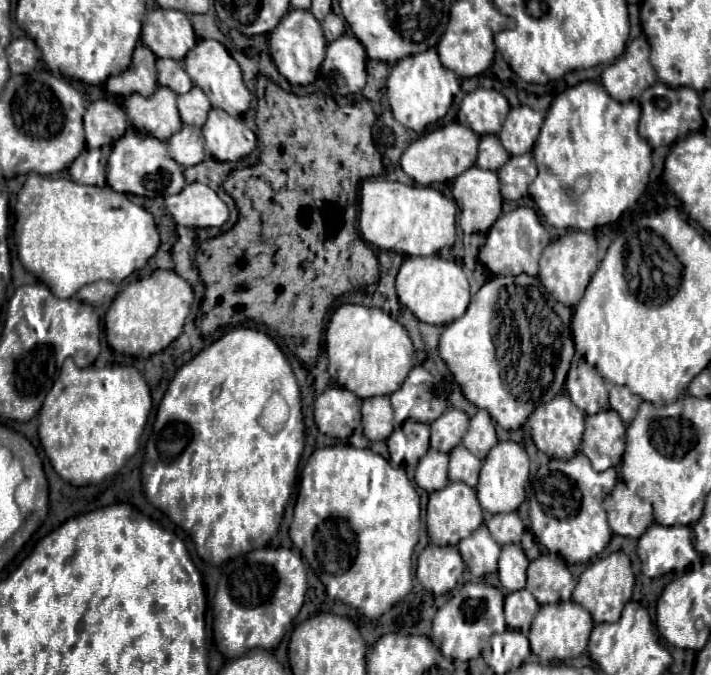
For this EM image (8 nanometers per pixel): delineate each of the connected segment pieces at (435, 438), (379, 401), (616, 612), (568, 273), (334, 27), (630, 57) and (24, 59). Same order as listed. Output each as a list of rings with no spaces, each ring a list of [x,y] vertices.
[[[447,409],[443,417],[431,423],[431,449],[449,453],[455,445],[461,443],[469,427],[469,417],[465,411]]]
[[[369,397],[361,407],[363,429],[369,441],[385,441],[393,431],[393,409],[389,397]]]
[[[617,551],[603,559],[597,559],[581,573],[579,583],[573,591],[573,601],[583,605],[591,613],[595,623],[615,623],[619,621],[625,603],[631,599],[633,583],[635,583],[635,577],[631,571],[631,561],[623,551]]]
[[[571,231],[563,237],[559,237],[557,241],[553,241],[541,255],[539,261],[539,279],[545,285],[545,289],[563,305],[573,307],[581,301],[587,283],[591,279],[591,275],[595,273],[599,265],[599,257],[597,257],[597,241],[593,235],[583,233],[583,231]]]
[[[329,13],[329,15],[321,21],[321,25],[323,25],[323,31],[325,31],[327,43],[335,41],[337,37],[341,37],[341,35],[345,33],[345,21],[343,21],[343,17],[339,17],[339,15],[335,15],[335,13]]]
[[[645,35],[629,41],[625,53],[601,73],[601,85],[615,101],[635,101],[643,89],[655,81],[657,75],[649,63],[649,43]]]
[[[21,37],[21,39],[11,41],[11,45],[7,47],[7,57],[9,57],[11,73],[31,73],[41,53],[29,37]]]

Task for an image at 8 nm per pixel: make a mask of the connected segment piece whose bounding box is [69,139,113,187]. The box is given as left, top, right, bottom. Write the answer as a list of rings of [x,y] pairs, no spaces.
[[[86,139],[85,150],[69,167],[71,179],[77,181],[77,183],[103,187],[106,184],[105,168],[112,147],[113,143],[103,145],[103,147],[89,147]]]

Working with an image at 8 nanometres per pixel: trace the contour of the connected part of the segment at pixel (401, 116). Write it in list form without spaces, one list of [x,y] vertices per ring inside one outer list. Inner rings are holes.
[[[435,49],[415,53],[411,57],[405,57],[399,63],[395,63],[391,67],[389,79],[387,79],[387,97],[389,97],[393,117],[403,127],[413,129],[413,131],[423,131],[427,125],[445,117],[447,109],[453,103],[455,93],[460,91],[461,85],[457,75],[441,65]]]

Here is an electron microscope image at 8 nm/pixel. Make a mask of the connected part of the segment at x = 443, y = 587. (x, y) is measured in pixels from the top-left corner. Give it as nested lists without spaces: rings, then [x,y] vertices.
[[[429,543],[417,559],[417,579],[433,595],[445,595],[453,591],[463,575],[463,559],[457,547],[437,547]]]

